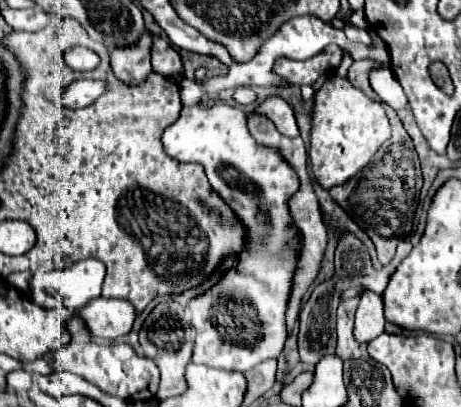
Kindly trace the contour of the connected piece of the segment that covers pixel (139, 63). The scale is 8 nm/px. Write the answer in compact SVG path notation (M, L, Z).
M152 31L144 33L136 45L126 45L126 47L114 47L112 49L112 69L116 69L118 79L126 83L142 83L150 71L150 53L148 45L152 45L152 37L156 37Z

